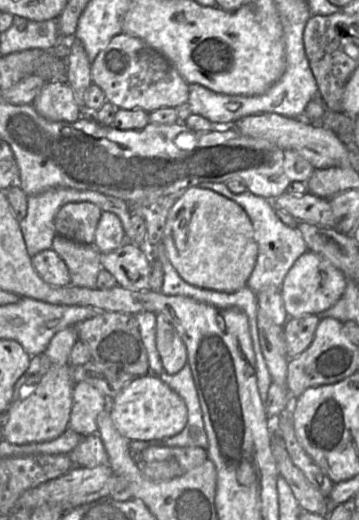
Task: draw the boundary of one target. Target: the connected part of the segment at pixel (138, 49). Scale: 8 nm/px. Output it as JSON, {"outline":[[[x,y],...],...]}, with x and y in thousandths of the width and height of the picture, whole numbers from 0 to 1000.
{"outline":[[[337,62],[270,106],[253,123],[256,160],[292,179],[295,192],[331,210],[396,210],[421,217],[451,206],[524,196],[524,160],[448,102],[398,77]]]}

